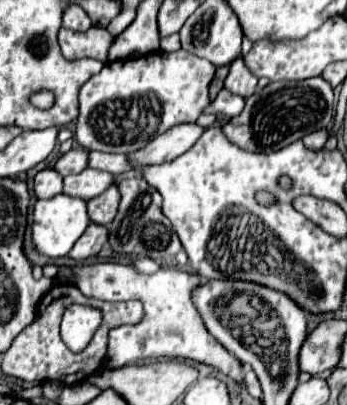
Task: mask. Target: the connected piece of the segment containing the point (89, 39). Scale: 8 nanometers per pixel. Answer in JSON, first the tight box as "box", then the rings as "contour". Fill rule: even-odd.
{"box":[58,27,114,63],"contour":[[[62,27],[58,33],[58,43],[62,47],[62,55],[68,61],[92,57],[92,59],[106,63],[106,55],[108,55],[112,41],[114,41],[114,37],[102,27],[90,27],[88,31],[82,31],[82,33]]]}

